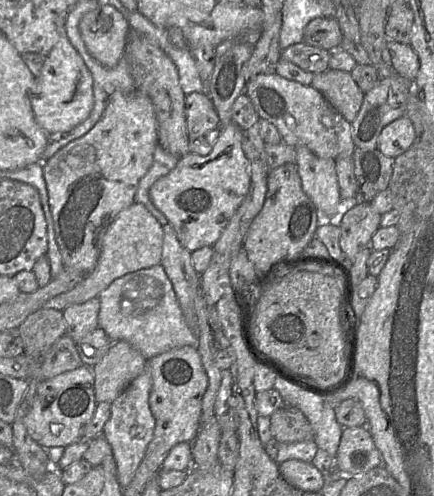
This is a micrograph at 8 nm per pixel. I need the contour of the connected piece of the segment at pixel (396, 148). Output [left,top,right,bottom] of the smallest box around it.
[377,117,415,158]

